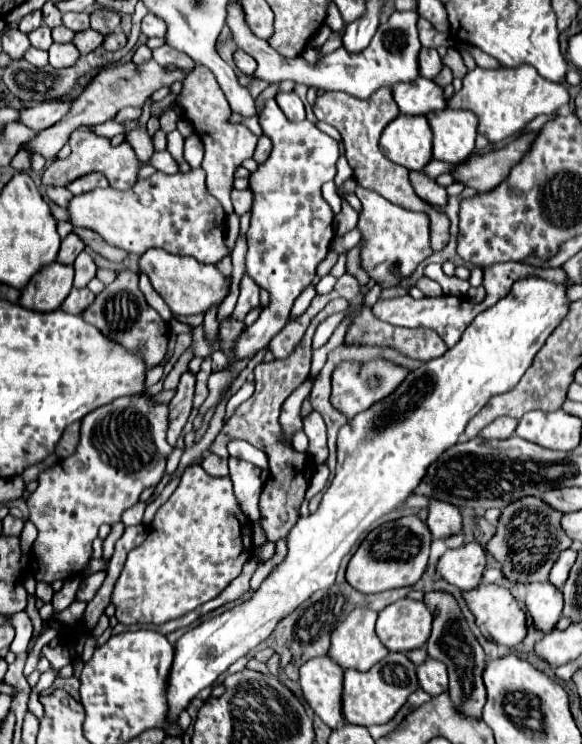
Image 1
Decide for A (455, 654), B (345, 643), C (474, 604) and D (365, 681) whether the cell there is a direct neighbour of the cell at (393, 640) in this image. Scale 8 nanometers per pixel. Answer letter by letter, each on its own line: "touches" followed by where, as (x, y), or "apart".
A: touches (432, 618)
B: touches (378, 635)
C: apart
D: touches (399, 651)

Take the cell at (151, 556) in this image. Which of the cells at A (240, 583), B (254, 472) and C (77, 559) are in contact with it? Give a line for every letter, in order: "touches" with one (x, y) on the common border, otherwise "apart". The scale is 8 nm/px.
A: touches (233, 580)
B: touches (237, 500)
C: apart

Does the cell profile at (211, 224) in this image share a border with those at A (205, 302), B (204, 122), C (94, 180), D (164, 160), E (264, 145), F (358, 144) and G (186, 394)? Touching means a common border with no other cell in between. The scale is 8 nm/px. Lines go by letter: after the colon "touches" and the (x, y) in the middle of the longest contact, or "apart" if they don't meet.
A: touches (177, 255)
B: touches (212, 194)
C: touches (92, 190)
D: touches (167, 173)
E: apart
F: apart
G: apart

